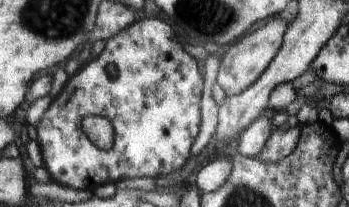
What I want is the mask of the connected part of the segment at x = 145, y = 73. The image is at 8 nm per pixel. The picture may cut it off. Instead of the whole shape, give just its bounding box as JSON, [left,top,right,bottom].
[32,17,205,189]

